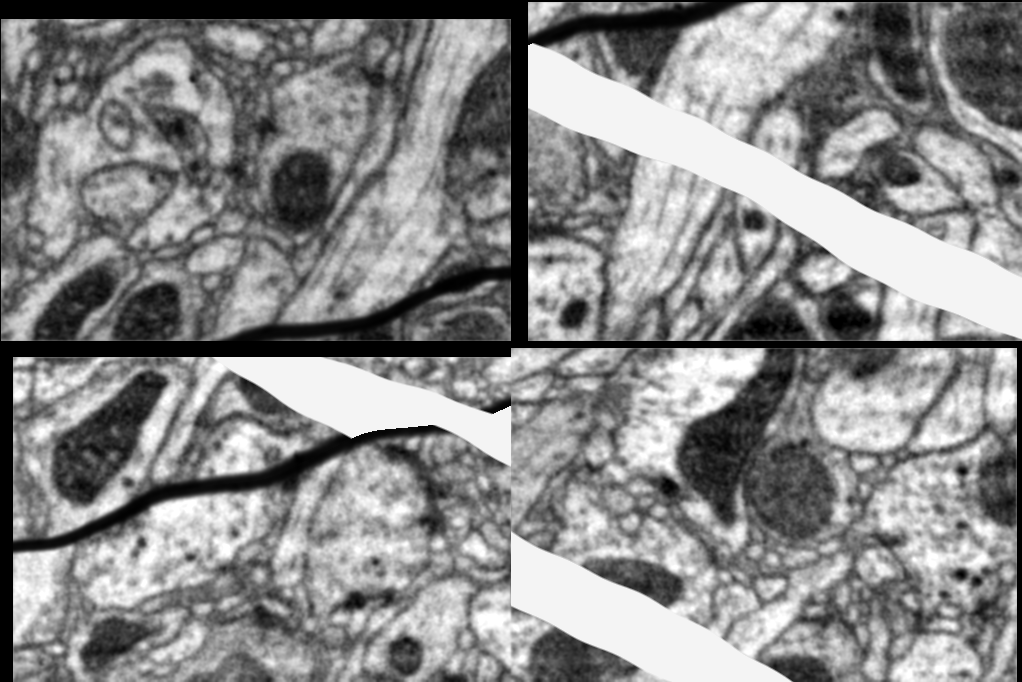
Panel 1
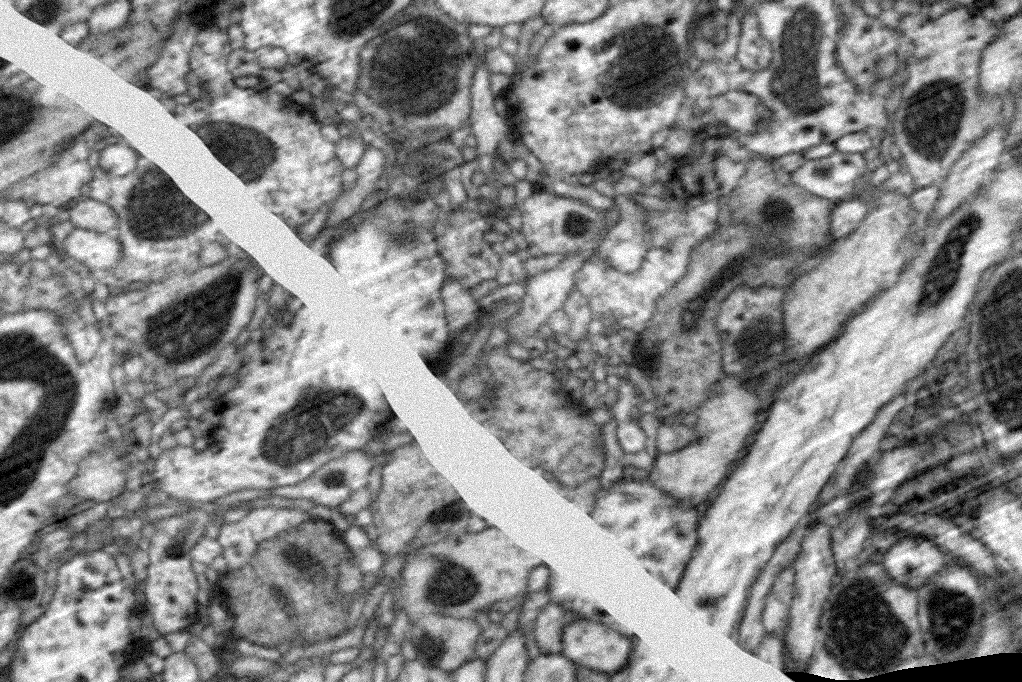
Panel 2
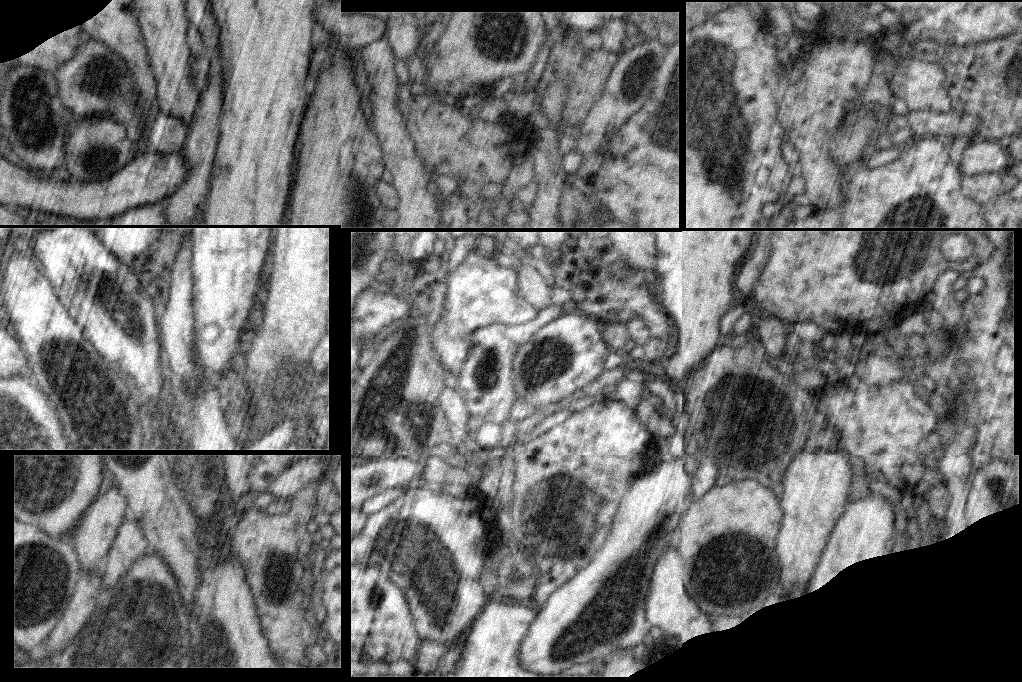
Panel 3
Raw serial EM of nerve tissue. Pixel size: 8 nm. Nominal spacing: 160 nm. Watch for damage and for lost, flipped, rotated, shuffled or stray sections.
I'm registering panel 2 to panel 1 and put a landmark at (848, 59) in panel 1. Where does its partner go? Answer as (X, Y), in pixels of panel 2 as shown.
(960, 362)

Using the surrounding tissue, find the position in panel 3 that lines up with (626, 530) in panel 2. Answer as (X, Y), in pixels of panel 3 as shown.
(366, 91)

